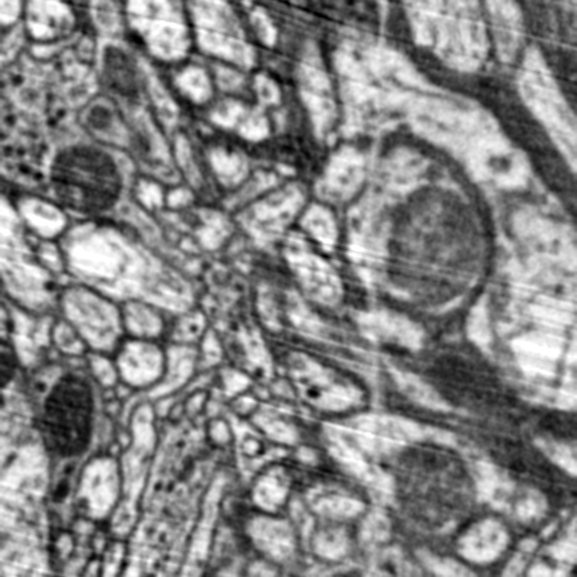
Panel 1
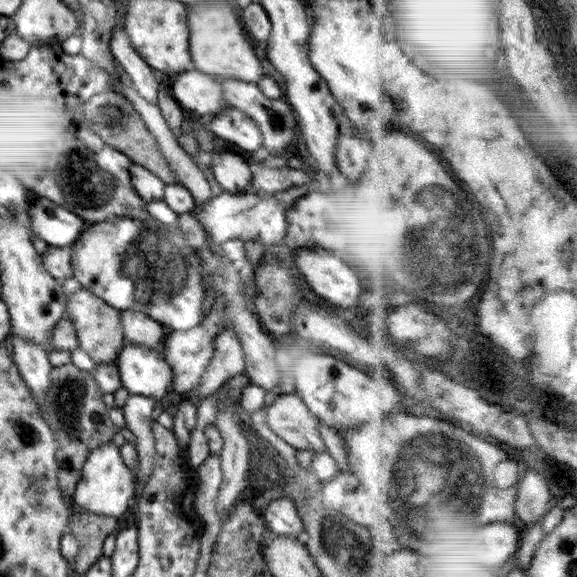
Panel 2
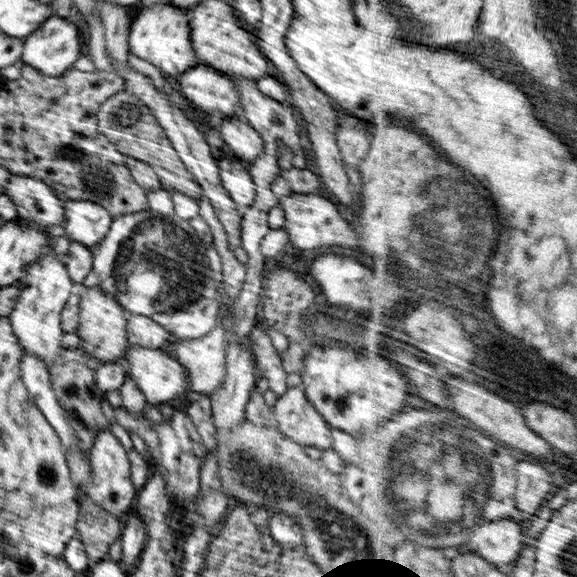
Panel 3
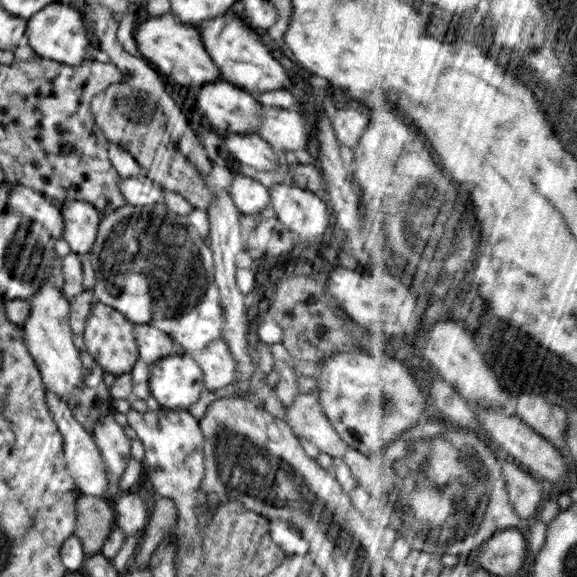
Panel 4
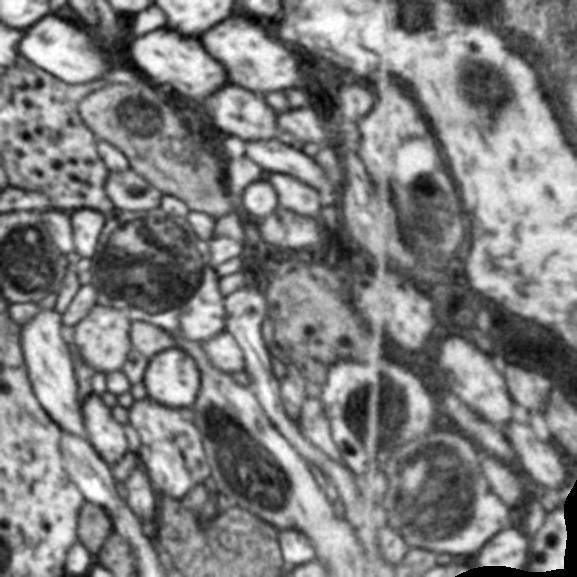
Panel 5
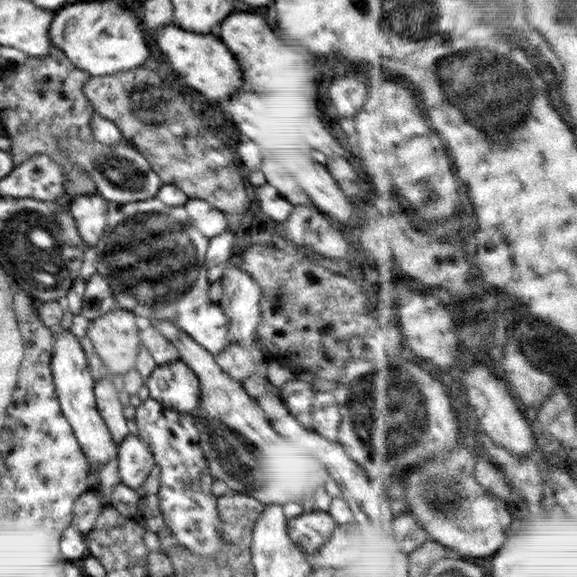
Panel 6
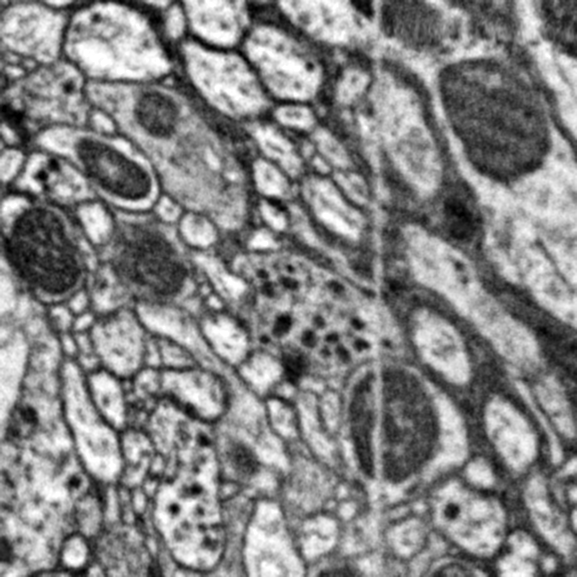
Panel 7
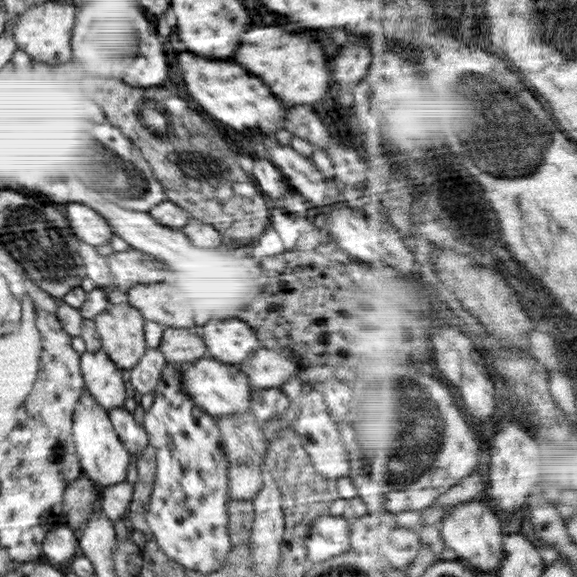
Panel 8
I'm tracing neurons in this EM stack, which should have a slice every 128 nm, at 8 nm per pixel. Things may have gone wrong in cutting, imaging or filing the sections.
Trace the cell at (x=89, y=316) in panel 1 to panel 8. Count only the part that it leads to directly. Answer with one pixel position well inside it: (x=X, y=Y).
(x=121, y=327)

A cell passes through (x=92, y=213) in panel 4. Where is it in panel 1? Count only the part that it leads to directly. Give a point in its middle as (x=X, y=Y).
(x=45, y=220)

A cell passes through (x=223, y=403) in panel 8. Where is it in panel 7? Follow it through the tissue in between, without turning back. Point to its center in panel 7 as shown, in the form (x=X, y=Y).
(x=202, y=393)

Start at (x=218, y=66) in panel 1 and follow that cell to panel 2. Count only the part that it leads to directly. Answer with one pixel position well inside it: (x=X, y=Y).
(x=277, y=122)

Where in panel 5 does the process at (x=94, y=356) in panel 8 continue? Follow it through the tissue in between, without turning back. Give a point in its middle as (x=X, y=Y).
(x=107, y=438)

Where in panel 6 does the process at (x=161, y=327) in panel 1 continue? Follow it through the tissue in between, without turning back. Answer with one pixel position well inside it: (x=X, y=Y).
(x=162, y=350)

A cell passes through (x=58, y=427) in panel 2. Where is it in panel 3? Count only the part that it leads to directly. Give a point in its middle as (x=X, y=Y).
(x=73, y=383)

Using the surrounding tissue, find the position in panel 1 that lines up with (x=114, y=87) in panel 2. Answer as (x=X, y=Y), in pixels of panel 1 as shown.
(x=121, y=87)

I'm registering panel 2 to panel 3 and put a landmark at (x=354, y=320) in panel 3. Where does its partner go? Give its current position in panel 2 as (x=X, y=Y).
(x=357, y=328)

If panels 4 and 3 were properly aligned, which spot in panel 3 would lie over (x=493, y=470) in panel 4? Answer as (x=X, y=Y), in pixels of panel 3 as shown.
(x=494, y=465)

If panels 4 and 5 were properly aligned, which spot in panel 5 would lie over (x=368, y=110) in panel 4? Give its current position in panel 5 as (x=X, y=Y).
(x=374, y=99)

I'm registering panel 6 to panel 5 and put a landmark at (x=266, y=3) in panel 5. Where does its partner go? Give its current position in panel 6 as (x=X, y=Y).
(x=260, y=0)

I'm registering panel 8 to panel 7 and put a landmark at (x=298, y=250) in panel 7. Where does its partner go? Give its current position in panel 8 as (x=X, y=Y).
(x=302, y=253)

